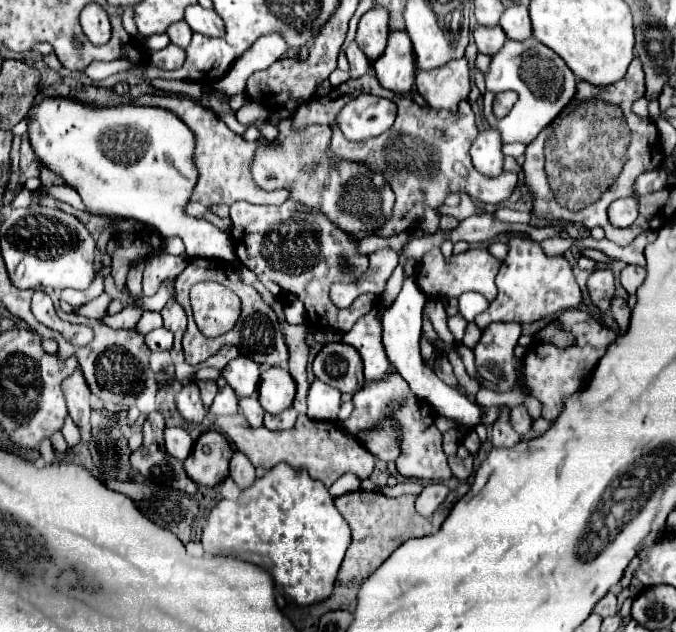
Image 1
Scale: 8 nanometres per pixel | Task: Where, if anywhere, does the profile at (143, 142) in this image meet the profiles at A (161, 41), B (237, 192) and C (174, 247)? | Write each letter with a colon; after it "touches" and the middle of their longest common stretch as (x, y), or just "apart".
A: apart
B: touches (189, 130)
C: touches (179, 238)

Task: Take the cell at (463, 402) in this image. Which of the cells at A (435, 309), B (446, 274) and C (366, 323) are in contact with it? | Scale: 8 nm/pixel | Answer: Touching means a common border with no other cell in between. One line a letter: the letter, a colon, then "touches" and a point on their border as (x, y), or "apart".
A: touches (424, 307)
B: touches (420, 288)
C: touches (381, 339)

